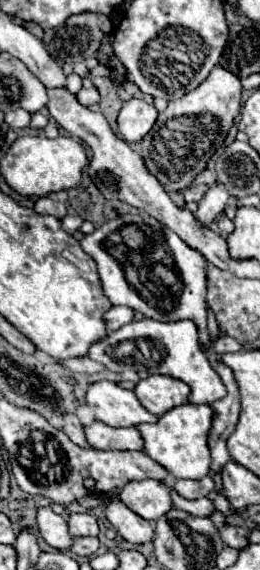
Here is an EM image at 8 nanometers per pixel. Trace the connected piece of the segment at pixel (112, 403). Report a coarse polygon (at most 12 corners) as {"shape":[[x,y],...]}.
{"shape":[[95,381],[85,395],[111,427],[155,423],[133,391]]}

